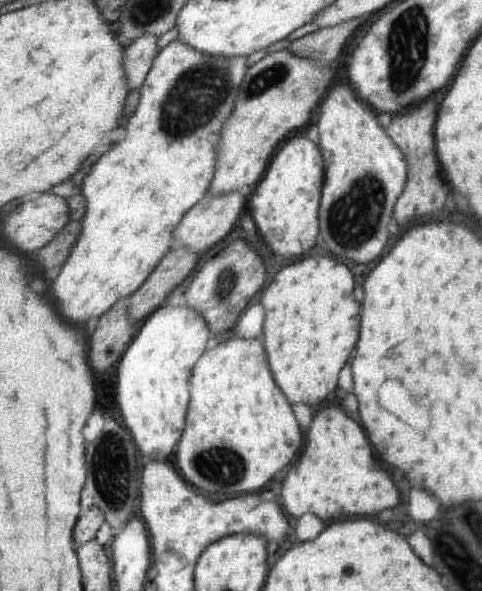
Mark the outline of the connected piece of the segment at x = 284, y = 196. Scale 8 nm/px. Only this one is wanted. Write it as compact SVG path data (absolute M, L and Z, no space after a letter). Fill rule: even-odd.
M299 132L283 142L257 182L247 208L265 245L274 255L278 254L285 260L302 259L317 244L323 172L323 159L318 146L305 136L305 132Z

